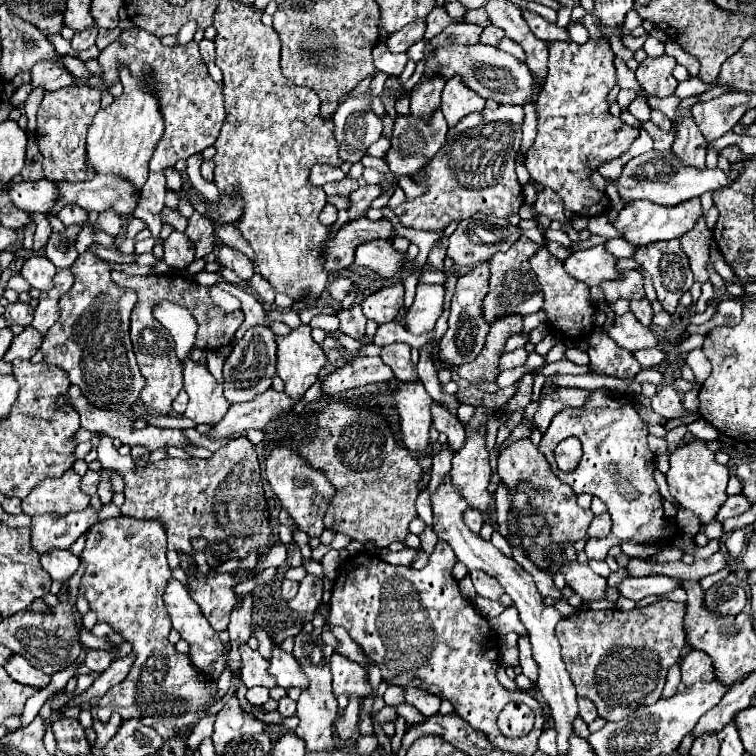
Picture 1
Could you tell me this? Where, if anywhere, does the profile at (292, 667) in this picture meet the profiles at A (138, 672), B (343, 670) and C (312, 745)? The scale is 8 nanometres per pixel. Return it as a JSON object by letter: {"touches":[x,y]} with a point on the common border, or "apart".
{"A":"apart","B":"apart","C":{"touches":[300,669]}}

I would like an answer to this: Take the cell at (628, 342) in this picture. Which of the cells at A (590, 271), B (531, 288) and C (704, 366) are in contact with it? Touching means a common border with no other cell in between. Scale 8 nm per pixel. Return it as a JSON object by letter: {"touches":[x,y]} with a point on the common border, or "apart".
{"A":"apart","B":"apart","C":"apart"}

